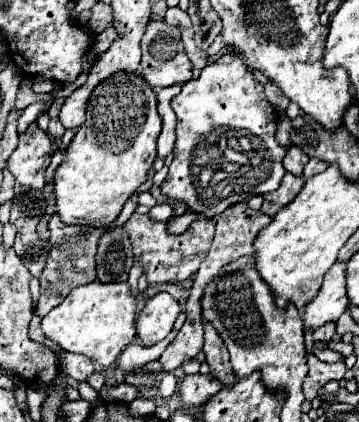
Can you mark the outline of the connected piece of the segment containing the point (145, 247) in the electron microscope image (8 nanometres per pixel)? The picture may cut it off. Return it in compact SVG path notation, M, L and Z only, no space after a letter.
M132 213L132 217L124 223L122 229L130 237L134 261L142 263L144 277L148 279L148 283L168 283L168 281L178 283L192 277L198 271L202 259L208 255L214 237L214 223L206 217L192 221L184 233L172 235L166 231L166 221L154 221L148 215Z

